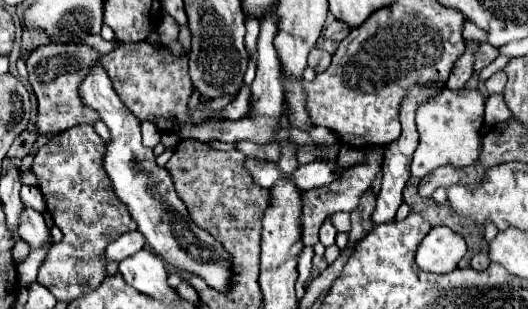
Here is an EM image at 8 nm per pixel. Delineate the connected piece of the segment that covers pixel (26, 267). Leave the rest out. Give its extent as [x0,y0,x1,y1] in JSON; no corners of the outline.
[16,250,48,286]

